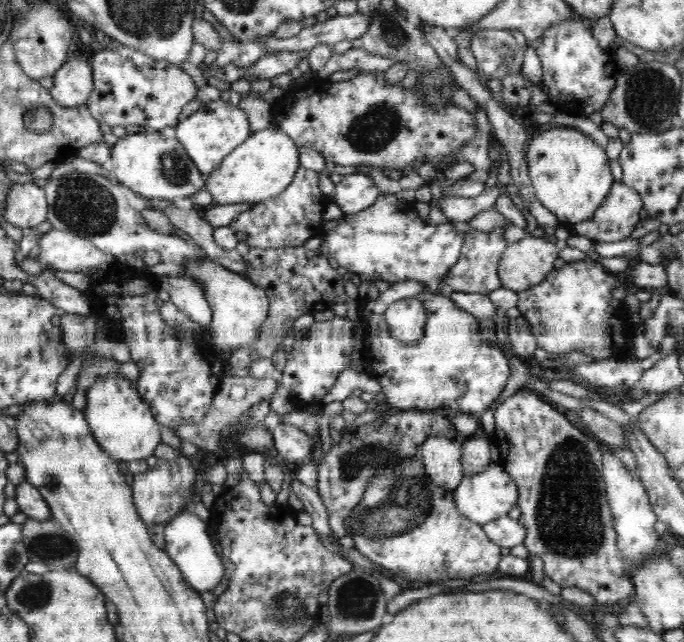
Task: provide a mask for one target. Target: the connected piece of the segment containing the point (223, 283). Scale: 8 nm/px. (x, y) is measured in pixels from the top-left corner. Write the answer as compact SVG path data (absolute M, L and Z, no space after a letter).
M204 255L204 258L184 262L184 276L195 280L202 285L204 297L212 309L211 323L209 324L209 340L217 350L240 349L260 336L260 325L267 318L269 301L264 290L254 284L244 275L237 275L224 266L213 262Z

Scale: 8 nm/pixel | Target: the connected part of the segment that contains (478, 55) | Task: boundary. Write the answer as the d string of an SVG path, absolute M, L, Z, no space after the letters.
M484 30L471 36L470 50L475 56L477 72L488 79L508 76L522 68L524 49L516 43L509 30Z

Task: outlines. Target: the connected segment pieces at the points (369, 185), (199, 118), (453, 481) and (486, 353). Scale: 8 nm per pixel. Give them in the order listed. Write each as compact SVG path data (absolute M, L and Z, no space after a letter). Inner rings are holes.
M361 172L351 173L344 175L342 180L335 184L334 201L343 214L354 214L372 206L381 194L368 175Z
M221 98L200 106L196 112L176 124L176 139L182 143L199 171L207 175L218 168L229 152L242 144L251 133L247 114Z
M432 435L423 440L418 456L425 478L446 491L454 491L465 476L460 460L460 440Z
M417 280L390 284L376 300L361 300L365 316L365 343L359 358L362 372L378 379L386 402L404 410L439 410L448 406L464 414L484 412L510 379L510 362L500 348L488 344L479 332L479 321L456 307L450 296L429 292ZM419 298L427 310L423 338L415 343L402 343L388 332L385 311L394 303Z

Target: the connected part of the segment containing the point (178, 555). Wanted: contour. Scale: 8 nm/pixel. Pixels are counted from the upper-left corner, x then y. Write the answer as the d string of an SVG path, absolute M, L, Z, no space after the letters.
M180 512L174 519L163 524L165 548L164 551L179 566L183 577L194 589L203 593L214 589L224 576L224 567L220 554L216 553L209 531L204 520L193 512Z

